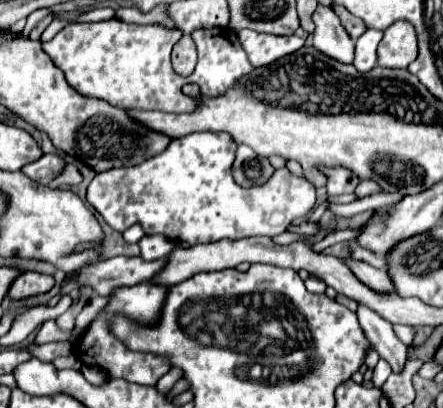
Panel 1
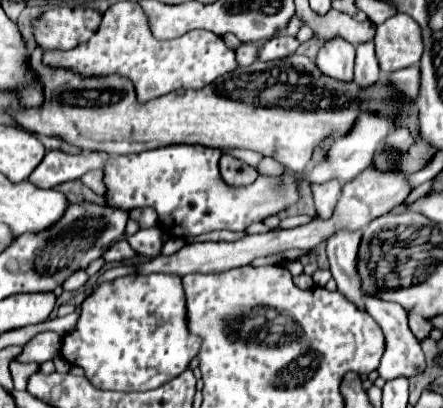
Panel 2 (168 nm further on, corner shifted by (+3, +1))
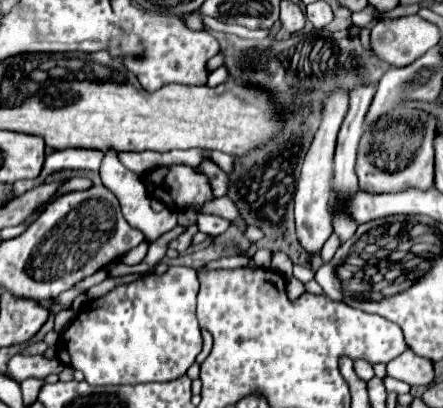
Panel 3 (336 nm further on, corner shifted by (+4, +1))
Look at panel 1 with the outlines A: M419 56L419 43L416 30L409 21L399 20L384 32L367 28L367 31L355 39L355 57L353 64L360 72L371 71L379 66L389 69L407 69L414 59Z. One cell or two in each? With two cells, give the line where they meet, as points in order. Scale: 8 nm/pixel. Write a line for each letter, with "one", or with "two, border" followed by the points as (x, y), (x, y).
A: two, border (383, 32), (376, 48), (377, 65)

